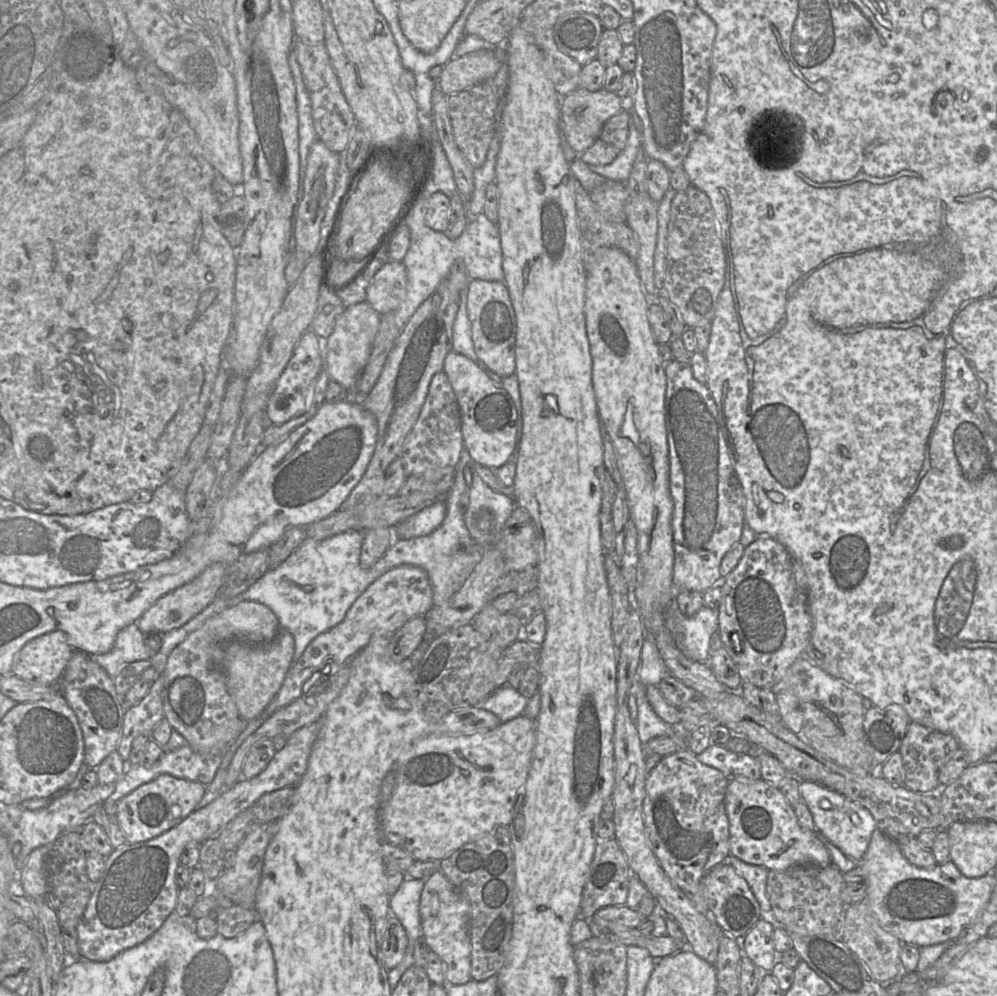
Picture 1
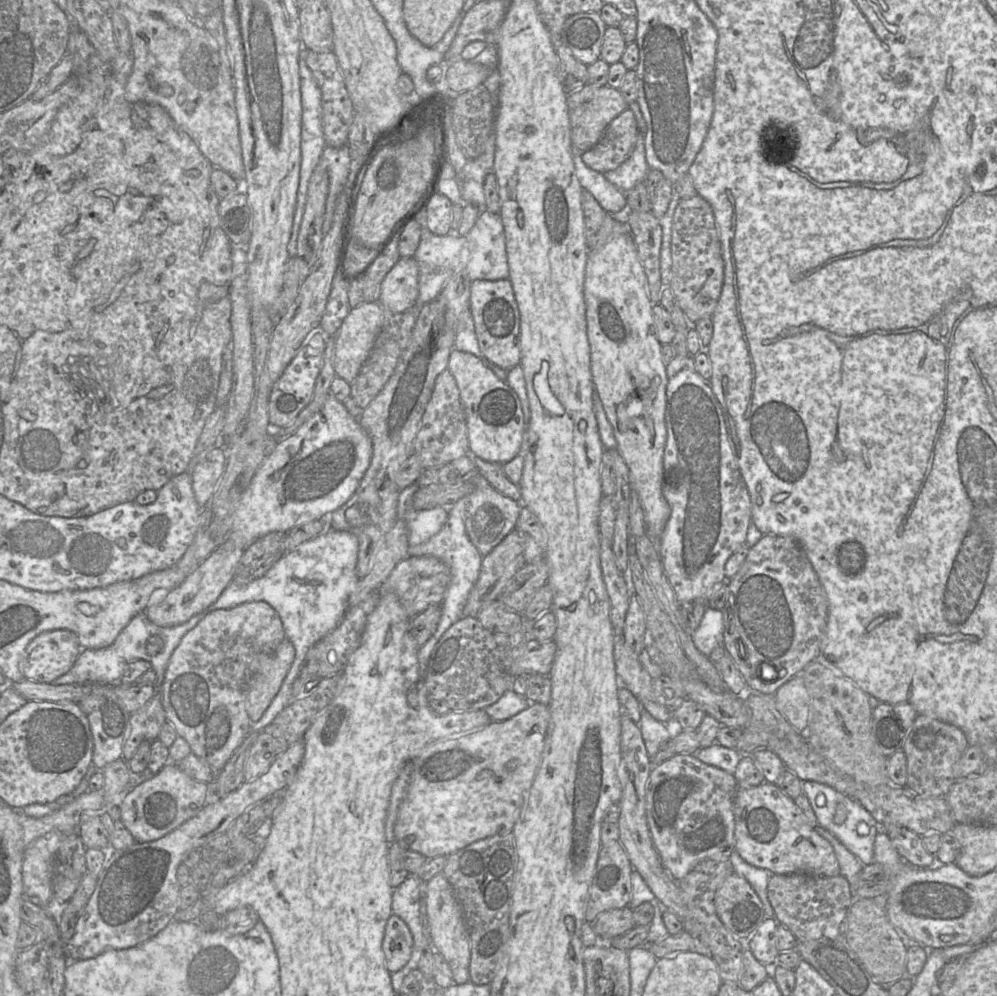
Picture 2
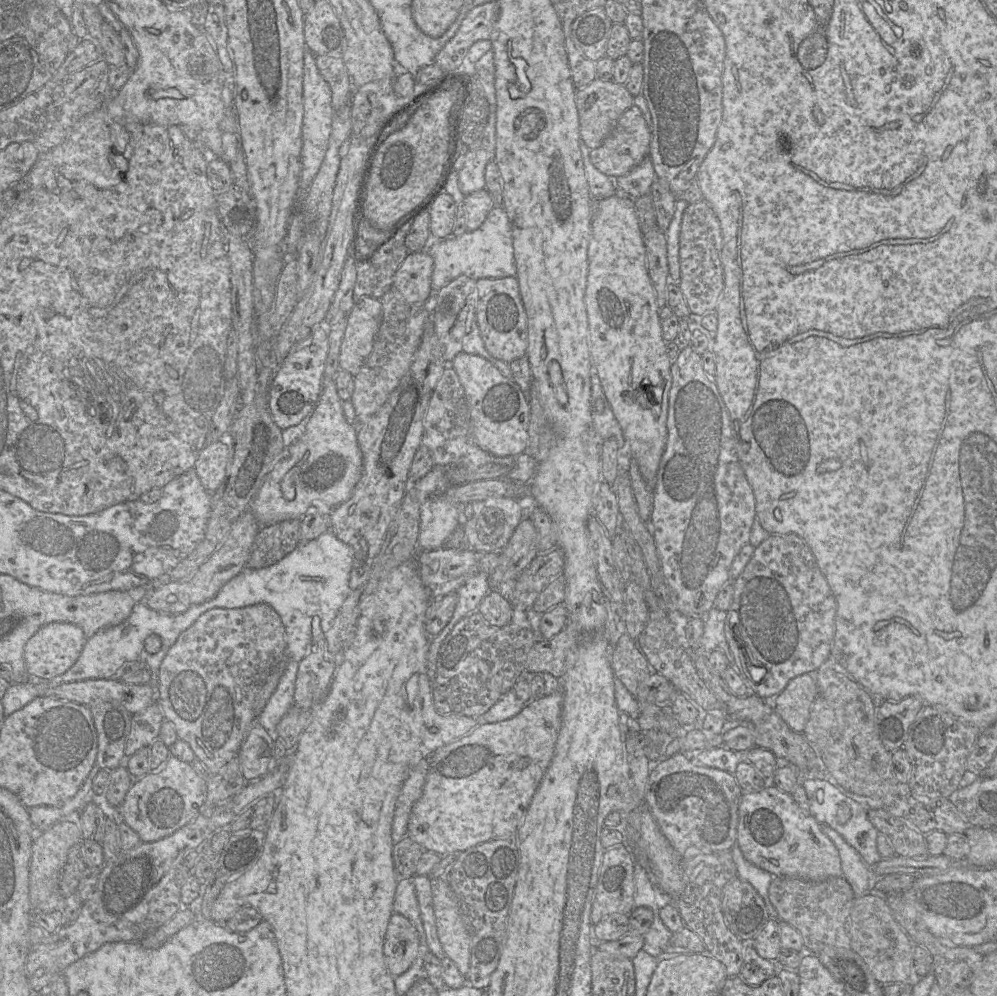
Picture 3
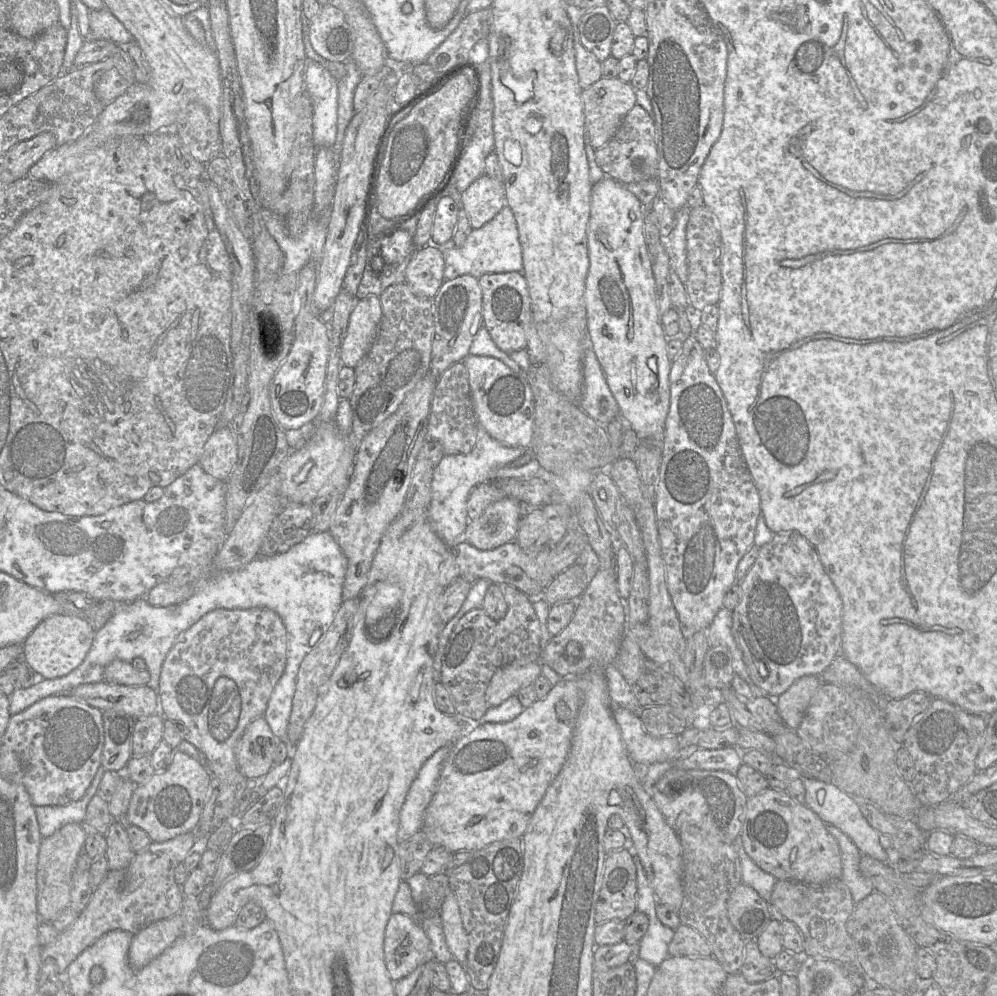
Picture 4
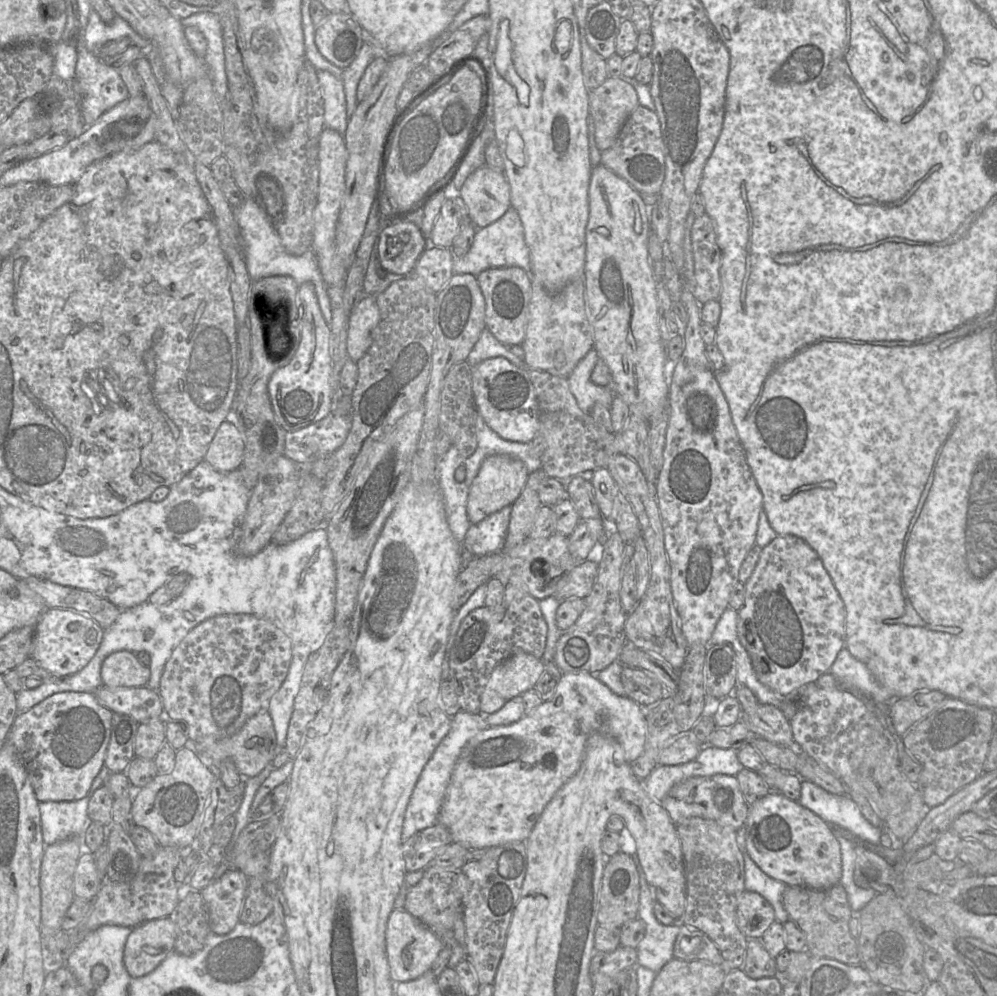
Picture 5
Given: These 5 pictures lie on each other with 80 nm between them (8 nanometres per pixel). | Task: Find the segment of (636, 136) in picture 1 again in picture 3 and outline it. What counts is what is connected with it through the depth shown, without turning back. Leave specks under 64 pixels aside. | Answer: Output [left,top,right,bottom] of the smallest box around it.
[615,157,656,199]

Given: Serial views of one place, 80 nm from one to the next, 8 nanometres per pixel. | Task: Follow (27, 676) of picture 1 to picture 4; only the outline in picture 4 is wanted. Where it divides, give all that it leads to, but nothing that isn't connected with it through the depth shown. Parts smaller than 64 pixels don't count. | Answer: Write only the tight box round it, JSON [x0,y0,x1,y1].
[22,614,96,679]

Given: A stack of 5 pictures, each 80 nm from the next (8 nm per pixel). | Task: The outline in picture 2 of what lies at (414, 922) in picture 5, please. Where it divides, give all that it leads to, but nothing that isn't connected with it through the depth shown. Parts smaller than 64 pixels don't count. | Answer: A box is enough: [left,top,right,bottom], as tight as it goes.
[382,914,414,972]

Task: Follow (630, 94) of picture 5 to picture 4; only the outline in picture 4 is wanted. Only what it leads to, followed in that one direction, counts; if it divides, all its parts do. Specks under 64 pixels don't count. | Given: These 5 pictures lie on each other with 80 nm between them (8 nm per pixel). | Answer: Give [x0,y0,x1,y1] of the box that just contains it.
[582,78,636,150]

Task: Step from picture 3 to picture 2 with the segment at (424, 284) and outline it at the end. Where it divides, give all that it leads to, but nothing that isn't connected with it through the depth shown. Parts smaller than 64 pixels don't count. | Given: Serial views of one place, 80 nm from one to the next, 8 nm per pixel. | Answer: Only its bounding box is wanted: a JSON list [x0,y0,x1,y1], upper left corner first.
[379,257,419,313]

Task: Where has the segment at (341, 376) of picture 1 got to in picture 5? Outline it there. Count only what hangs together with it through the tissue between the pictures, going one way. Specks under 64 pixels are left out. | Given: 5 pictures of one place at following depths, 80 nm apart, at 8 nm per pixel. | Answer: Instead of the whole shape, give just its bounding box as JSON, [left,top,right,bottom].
[347,295,380,362]

